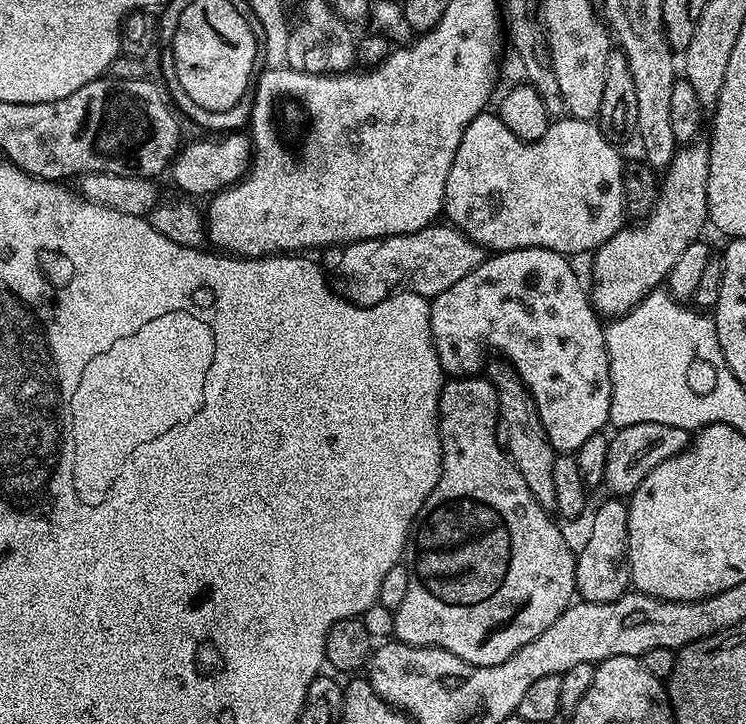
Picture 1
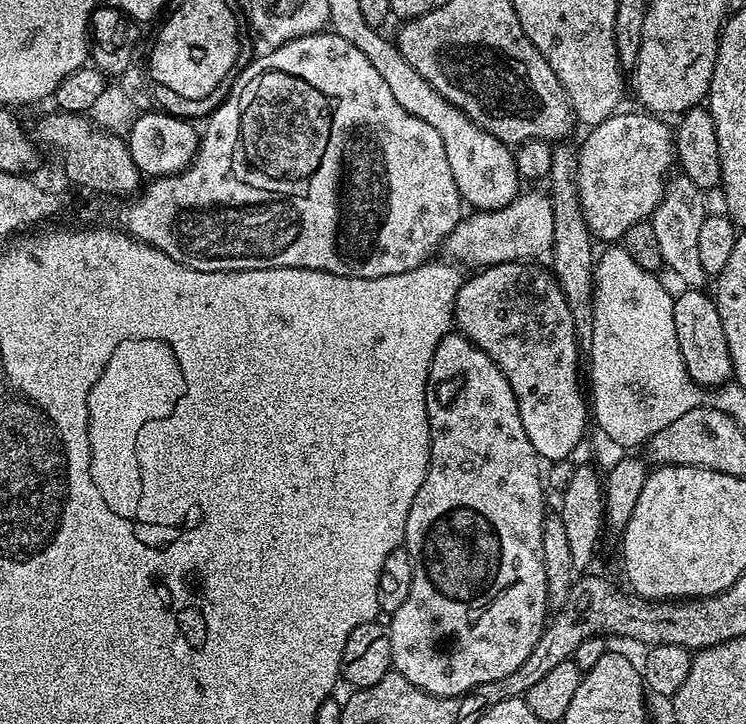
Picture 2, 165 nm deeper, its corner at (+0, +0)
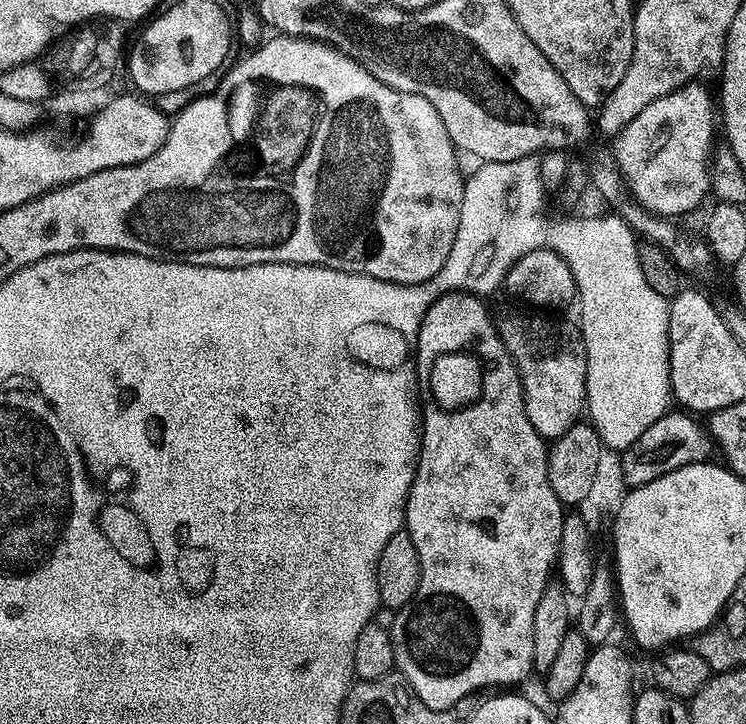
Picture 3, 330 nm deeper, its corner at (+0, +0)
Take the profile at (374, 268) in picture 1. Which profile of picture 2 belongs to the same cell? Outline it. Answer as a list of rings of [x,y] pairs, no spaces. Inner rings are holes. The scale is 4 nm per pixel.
[[[545,192],[519,193],[512,202],[498,211],[475,211],[456,224],[444,240],[442,248],[458,264],[474,266],[473,269],[500,264],[526,262],[547,255],[552,248],[554,236],[554,212],[552,199]]]

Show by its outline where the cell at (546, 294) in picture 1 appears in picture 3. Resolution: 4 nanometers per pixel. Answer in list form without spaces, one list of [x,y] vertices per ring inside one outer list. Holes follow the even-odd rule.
[[[508,316],[498,324],[500,337],[511,354],[524,387],[526,414],[545,441],[566,434],[585,415],[588,355],[579,327],[543,320],[540,316]]]

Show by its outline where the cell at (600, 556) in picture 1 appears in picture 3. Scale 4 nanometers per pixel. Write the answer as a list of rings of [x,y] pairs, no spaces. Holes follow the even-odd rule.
[[[669,410],[665,412],[634,446],[623,449],[622,469],[625,482],[632,488],[642,486],[646,482],[654,482],[654,478],[662,478],[662,474],[670,474],[670,470],[678,470],[687,464],[702,464],[709,459],[714,450],[714,440],[711,435],[699,424],[695,415],[684,410]]]

